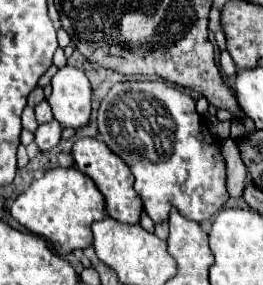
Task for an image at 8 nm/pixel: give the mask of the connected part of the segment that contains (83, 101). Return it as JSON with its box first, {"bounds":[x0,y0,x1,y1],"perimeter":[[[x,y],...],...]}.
{"bounds":[48,66,92,128],"perimeter":[[[62,66],[54,78],[52,78],[52,94],[48,98],[50,106],[52,106],[52,112],[54,112],[54,118],[62,122],[62,126],[70,126],[70,128],[82,128],[88,124],[90,120],[90,112],[92,112],[92,88],[90,88],[90,82],[86,78],[86,74],[74,66]]]}

